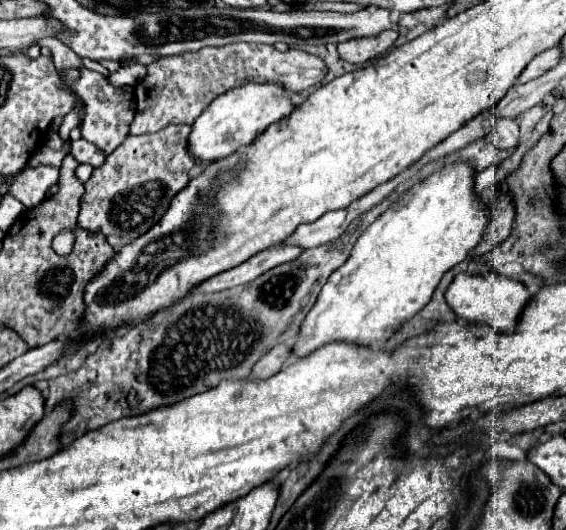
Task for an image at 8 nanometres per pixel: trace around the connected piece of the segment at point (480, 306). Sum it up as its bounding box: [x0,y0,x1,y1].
[446,272,532,334]

